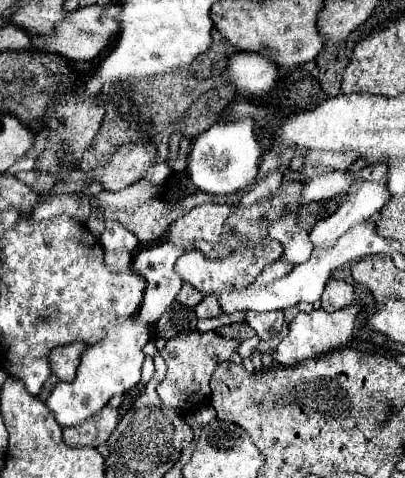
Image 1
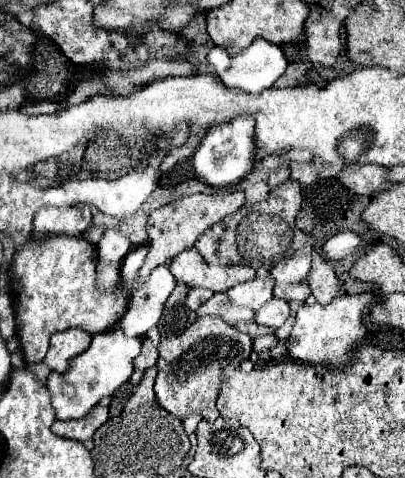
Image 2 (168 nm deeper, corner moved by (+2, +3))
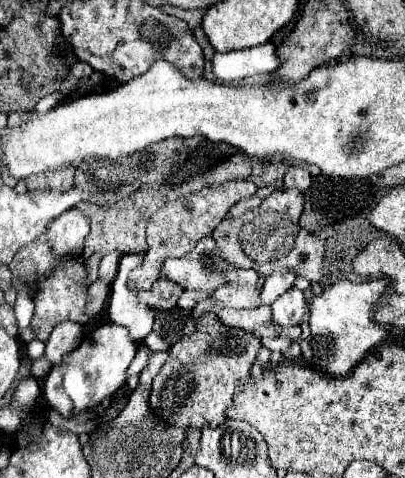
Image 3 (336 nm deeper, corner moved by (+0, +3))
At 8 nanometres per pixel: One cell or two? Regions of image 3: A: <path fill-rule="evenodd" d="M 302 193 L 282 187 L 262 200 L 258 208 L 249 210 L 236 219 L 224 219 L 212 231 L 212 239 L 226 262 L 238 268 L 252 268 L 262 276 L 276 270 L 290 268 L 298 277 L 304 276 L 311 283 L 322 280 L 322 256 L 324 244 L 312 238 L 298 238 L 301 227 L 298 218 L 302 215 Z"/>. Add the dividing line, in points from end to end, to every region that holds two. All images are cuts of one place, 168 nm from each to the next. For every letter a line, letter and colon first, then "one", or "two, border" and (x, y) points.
A: one

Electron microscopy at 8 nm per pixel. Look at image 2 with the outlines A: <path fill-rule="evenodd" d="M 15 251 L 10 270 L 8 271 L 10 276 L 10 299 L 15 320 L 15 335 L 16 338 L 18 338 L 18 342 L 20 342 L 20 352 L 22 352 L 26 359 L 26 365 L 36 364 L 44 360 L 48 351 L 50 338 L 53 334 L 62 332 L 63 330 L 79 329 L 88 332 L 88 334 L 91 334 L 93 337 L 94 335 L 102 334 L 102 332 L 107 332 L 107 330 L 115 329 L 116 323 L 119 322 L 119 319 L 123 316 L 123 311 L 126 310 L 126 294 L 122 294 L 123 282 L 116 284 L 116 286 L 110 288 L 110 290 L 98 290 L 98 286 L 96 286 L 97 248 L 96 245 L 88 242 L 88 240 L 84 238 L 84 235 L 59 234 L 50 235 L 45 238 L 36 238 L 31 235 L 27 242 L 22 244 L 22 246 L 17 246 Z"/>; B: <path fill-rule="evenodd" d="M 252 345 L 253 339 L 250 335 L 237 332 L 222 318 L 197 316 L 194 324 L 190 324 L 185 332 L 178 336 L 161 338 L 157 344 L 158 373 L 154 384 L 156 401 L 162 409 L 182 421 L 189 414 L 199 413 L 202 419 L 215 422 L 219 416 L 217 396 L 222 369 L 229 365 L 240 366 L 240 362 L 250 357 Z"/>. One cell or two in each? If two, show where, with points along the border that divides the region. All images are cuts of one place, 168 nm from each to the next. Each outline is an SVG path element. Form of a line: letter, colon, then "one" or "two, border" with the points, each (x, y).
A: one
B: one

